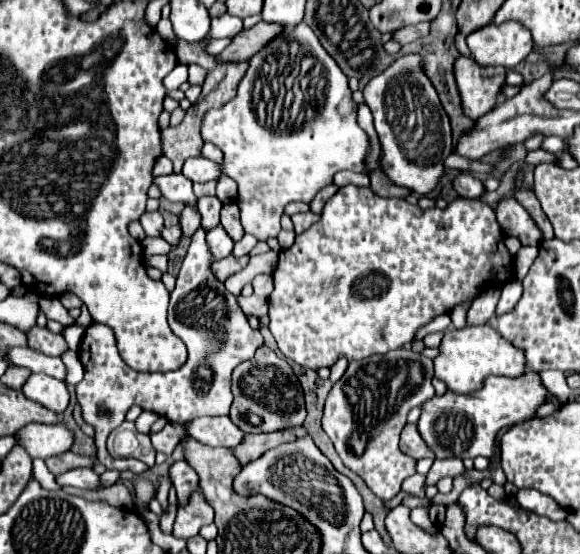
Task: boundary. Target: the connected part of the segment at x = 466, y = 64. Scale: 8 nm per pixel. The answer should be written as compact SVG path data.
M457 57L453 75L461 93L461 107L469 119L479 119L495 107L497 95L505 85L505 69L481 67L471 57Z

